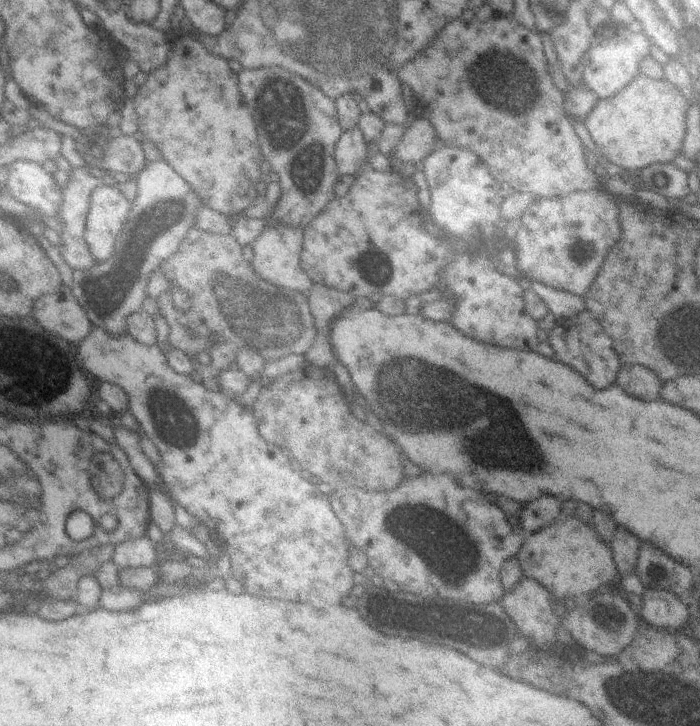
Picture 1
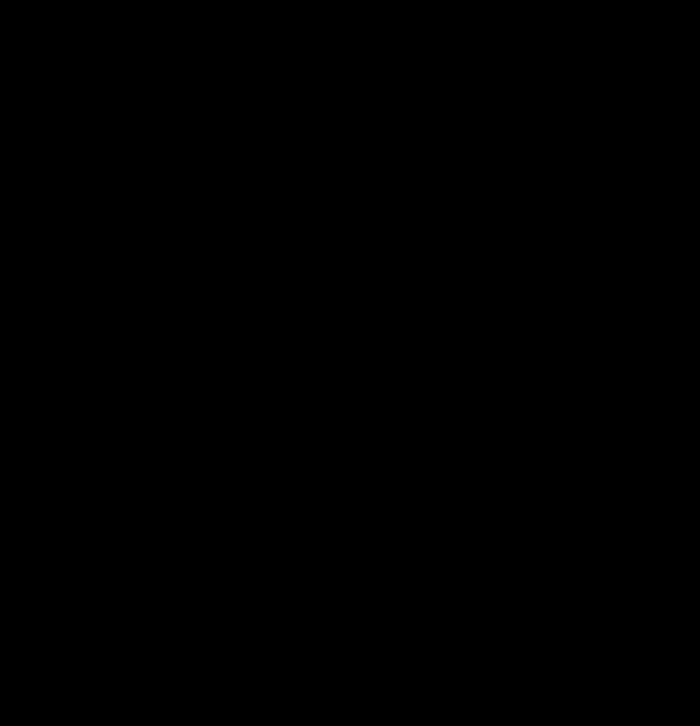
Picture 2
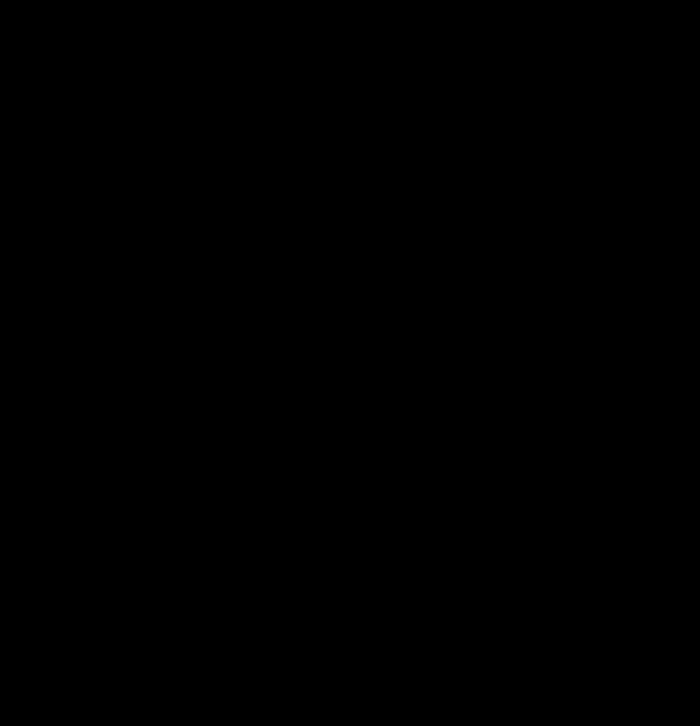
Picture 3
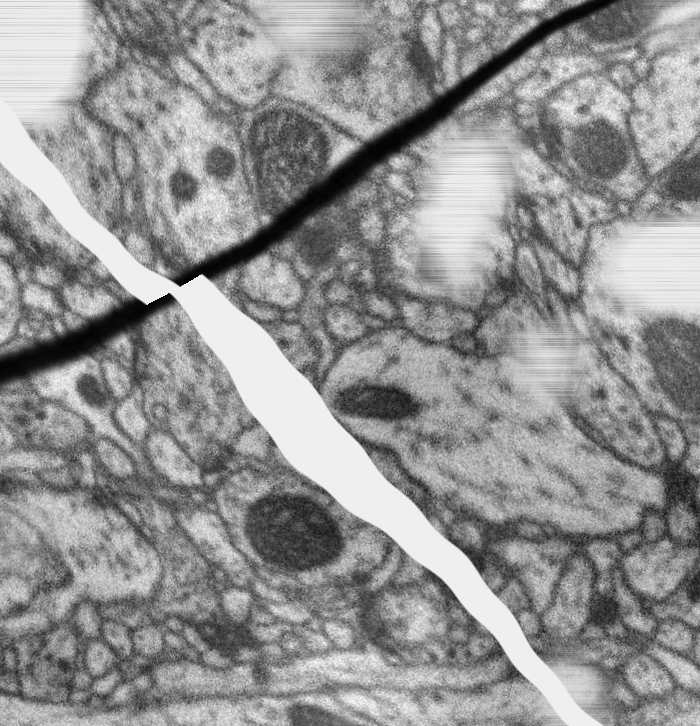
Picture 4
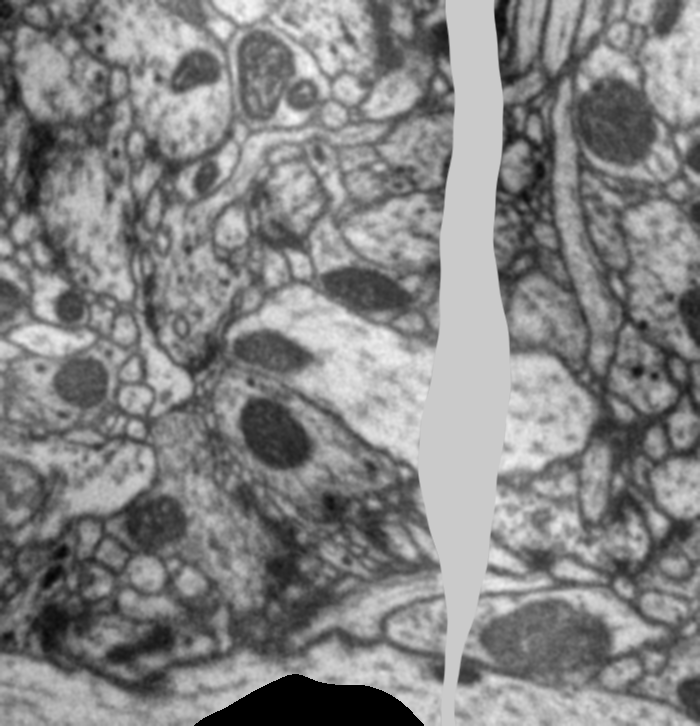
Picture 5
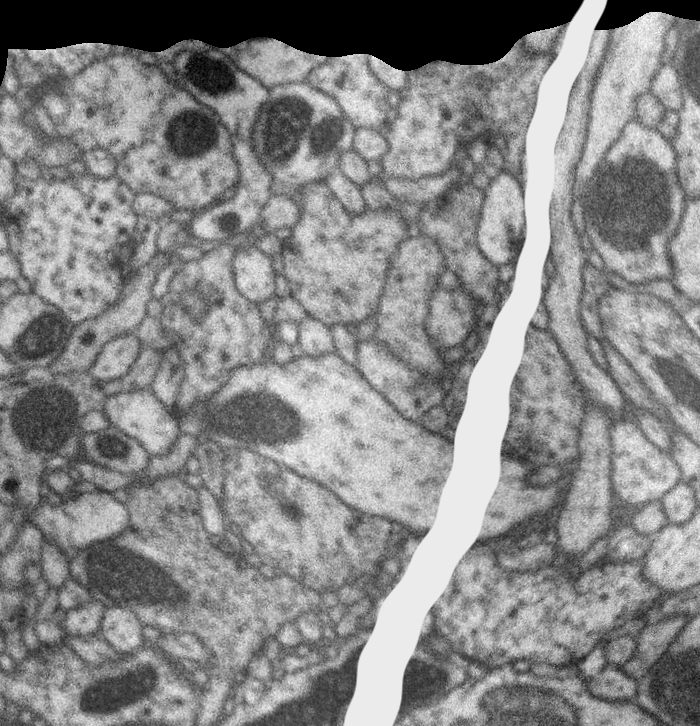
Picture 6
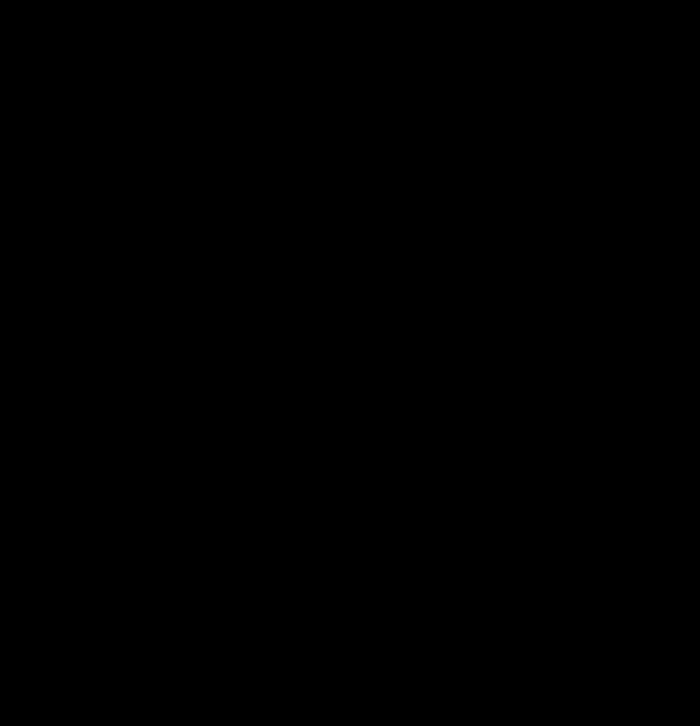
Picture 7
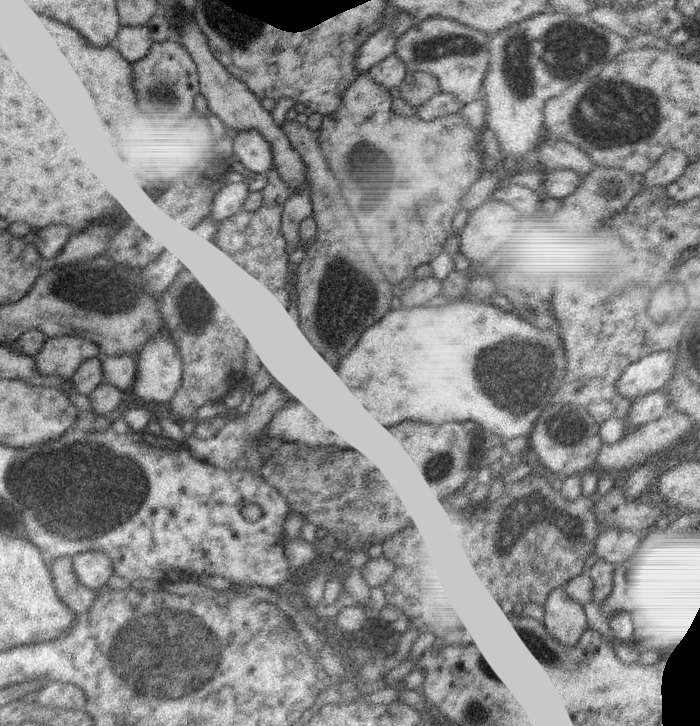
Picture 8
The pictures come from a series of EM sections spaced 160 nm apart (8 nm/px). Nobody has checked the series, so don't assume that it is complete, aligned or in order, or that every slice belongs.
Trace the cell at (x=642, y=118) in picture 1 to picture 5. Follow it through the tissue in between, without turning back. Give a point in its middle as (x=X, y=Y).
(x=699, y=29)

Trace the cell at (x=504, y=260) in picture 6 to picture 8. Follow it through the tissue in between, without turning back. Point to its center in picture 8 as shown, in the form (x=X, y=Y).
(x=252, y=151)

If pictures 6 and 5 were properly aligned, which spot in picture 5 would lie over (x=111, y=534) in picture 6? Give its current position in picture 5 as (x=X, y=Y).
(x=144, y=474)

